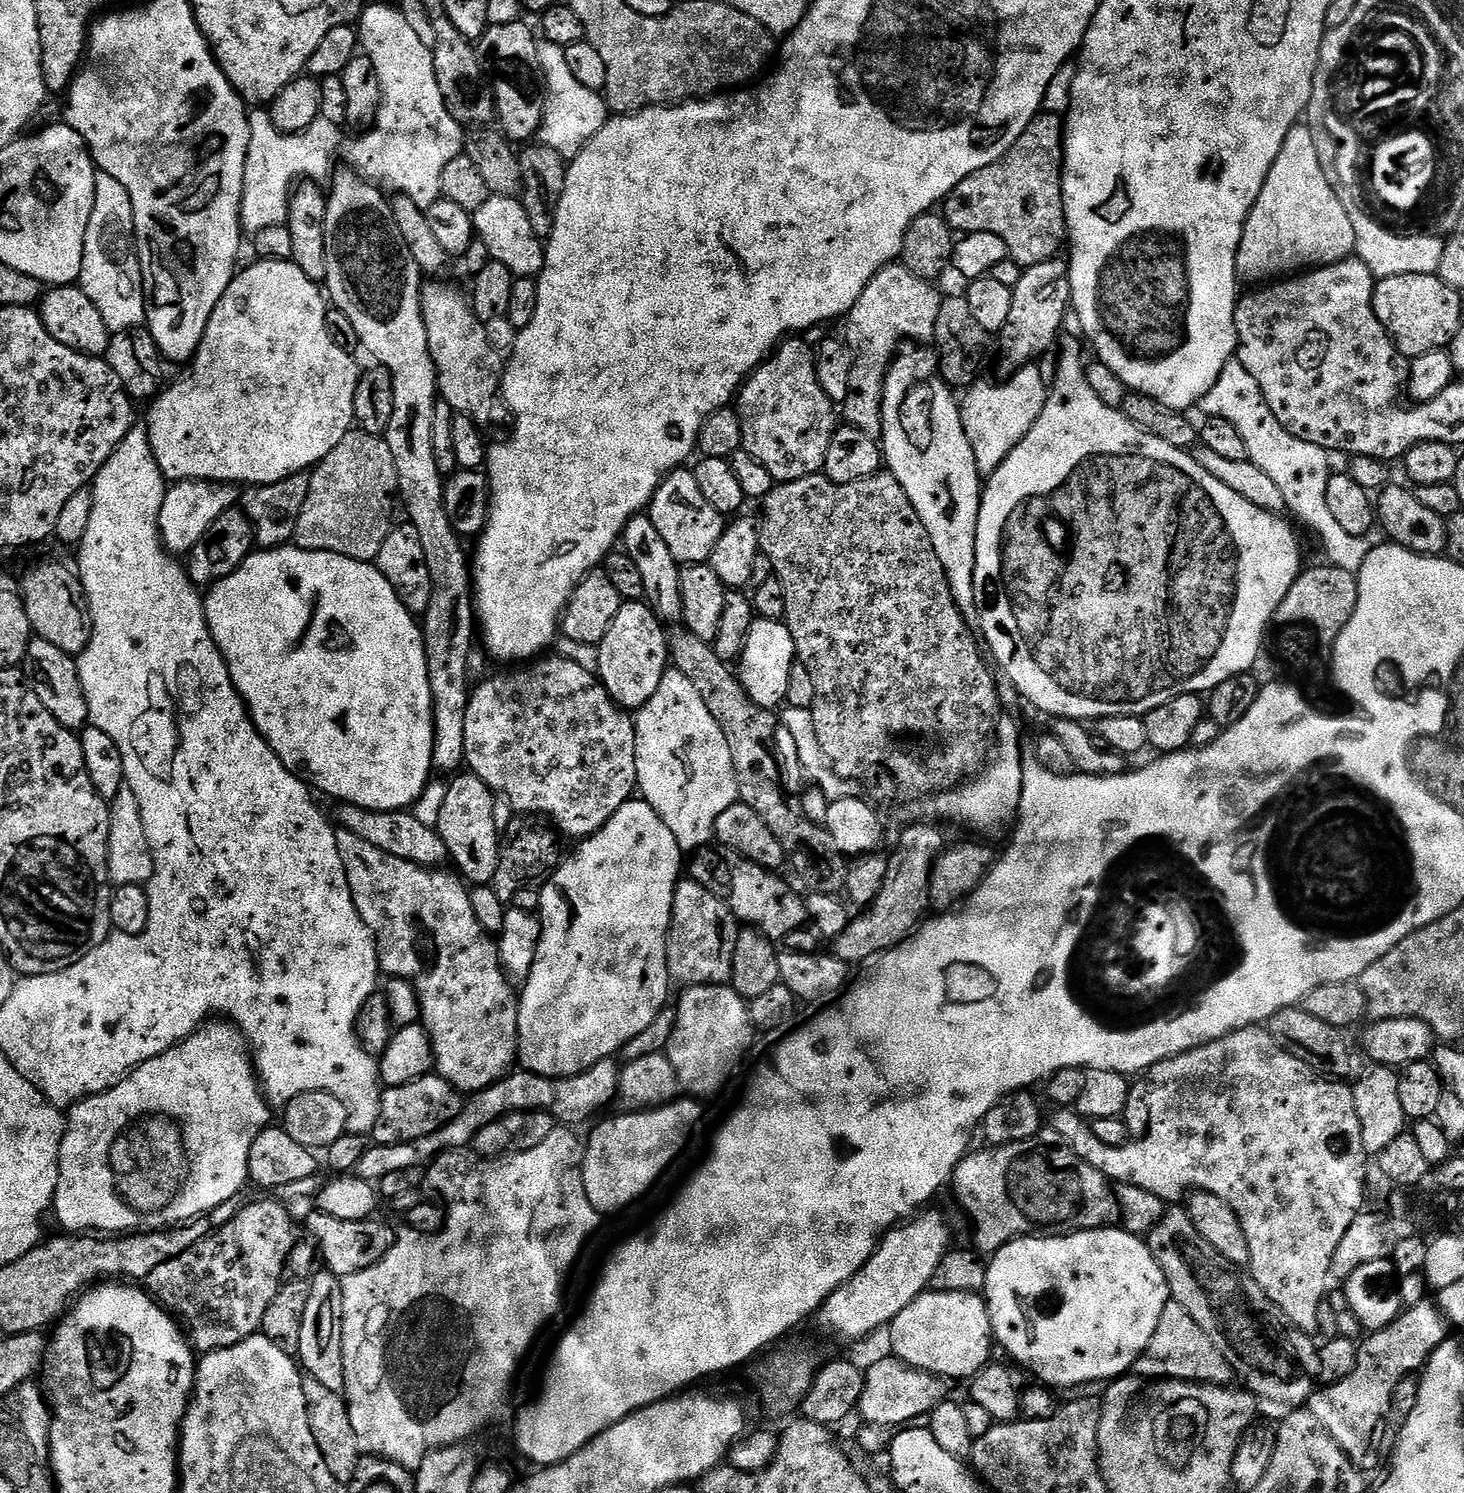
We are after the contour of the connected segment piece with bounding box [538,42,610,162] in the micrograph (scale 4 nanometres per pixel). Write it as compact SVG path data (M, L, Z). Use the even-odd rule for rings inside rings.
M538 43L538 62L544 71L544 86L548 89L538 140L556 150L565 161L571 162L596 137L598 130L602 130L602 126L608 123L610 109L601 93L586 90L586 86L574 78L570 66L564 64L564 50L557 44Z

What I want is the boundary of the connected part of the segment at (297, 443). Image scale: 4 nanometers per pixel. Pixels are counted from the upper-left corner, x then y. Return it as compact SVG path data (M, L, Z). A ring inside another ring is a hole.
M257 259L256 264L252 264L249 268L241 267L237 271L236 277L230 282L230 286L226 290L226 294L222 294L222 298L218 302L218 306L214 306L214 314L210 314L210 322L206 326L206 330L202 334L202 342L198 346L198 350L192 355L190 363L187 365L185 374L181 380L176 380L167 385L161 391L160 395L151 401L152 409L148 412L148 421L146 427L148 437L150 438L150 446L154 450L154 458L158 462L158 466L162 470L165 481L175 482L177 480L210 480L213 484L230 484L233 486L259 486L262 484L277 484L280 480L286 479L287 476L295 476L303 473L305 470L311 470L316 467L320 461L326 458L326 454L330 454L330 450L334 450L334 446L338 446L338 442L342 442L342 438L346 438L348 432L354 428L354 398L355 390L360 387L361 369L356 369L356 356L346 350L338 350L338 346L334 346L334 342L330 342L330 334L326 334L326 296L322 291L321 285L315 280L306 278L306 274L302 274L302 270L298 270L298 266L291 260L261 260Z

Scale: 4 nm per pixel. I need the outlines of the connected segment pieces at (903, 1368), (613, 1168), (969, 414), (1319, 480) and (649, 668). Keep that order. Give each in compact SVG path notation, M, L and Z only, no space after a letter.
M895 1358L876 1360L867 1365L864 1373L864 1385L858 1416L872 1426L908 1426L913 1423L915 1416L927 1417L934 1410L937 1402L945 1399L946 1392L939 1388L942 1380L932 1372L923 1372Z
M677 1098L664 1108L653 1108L647 1112L624 1112L613 1120L604 1120L586 1140L584 1159L584 1181L590 1202L605 1217L615 1212L624 1212L631 1204L636 1204L672 1167L676 1159L688 1148L692 1135L700 1128L704 1120L704 1108L699 1099Z
M1025 365L1011 373L1005 384L980 384L967 389L968 397L960 404L960 417L966 438L970 438L970 450L974 450L974 462L982 474L998 470L998 466L1026 438L1036 424L1048 400L1049 389L1044 385L1037 365Z
M1239 359L1228 361L1198 408L1199 411L1204 411L1205 417L1226 418L1226 422L1230 422L1230 426L1234 426L1234 430L1242 434L1248 447L1248 460L1282 490L1287 511L1293 512L1316 531L1316 536L1328 555L1327 563L1333 568L1359 573L1362 562L1366 560L1374 544L1368 536L1355 536L1343 528L1326 502L1326 486L1330 475L1329 453L1310 442L1302 442L1302 438L1294 438L1294 434L1290 434L1290 430L1286 430L1286 426L1282 426L1282 422L1274 418L1274 410L1266 406L1266 398L1262 390L1258 390L1258 382L1254 382L1254 378L1246 374L1246 366L1242 366Z
M644 602L621 603L596 652L599 681L608 697L625 710L638 710L652 697L670 664L665 627Z

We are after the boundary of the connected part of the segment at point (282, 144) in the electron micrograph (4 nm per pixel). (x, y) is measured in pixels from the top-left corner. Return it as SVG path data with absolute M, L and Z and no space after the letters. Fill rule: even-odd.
M268 110L249 111L248 125L250 146L246 154L240 227L245 233L255 234L258 230L266 230L266 226L287 224L288 202L297 182L305 178L312 182L329 179L333 171L332 163L340 152L340 144L336 139L339 138L341 129L327 124L321 118L314 121L305 132L288 136L277 130L272 121L272 113Z

